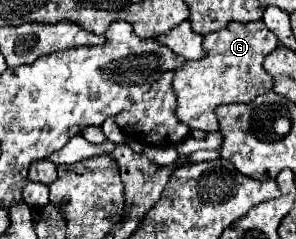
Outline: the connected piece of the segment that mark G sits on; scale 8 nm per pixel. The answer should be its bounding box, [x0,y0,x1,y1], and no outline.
[174,20,278,132]

